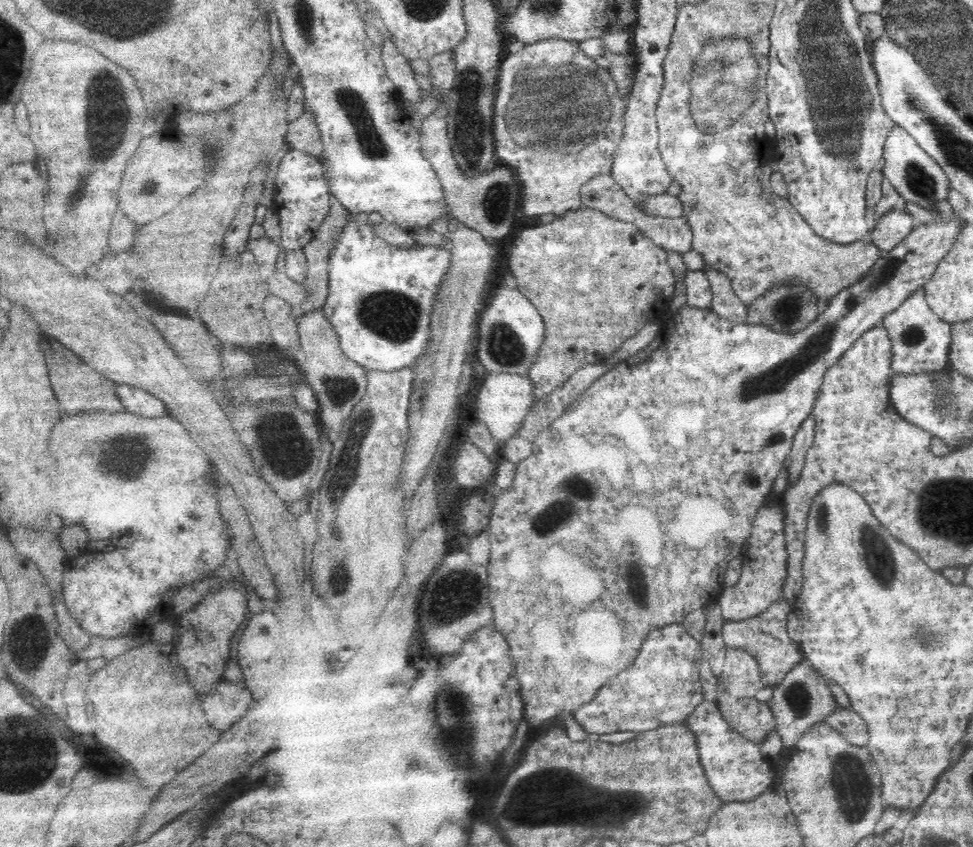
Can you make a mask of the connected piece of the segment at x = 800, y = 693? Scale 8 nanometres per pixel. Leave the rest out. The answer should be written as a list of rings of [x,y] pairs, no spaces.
[[[800,660],[785,674],[782,684],[773,690],[769,705],[774,715],[777,733],[785,746],[795,745],[808,729],[825,726],[826,718],[839,708],[838,701],[830,691],[830,683],[811,662]]]

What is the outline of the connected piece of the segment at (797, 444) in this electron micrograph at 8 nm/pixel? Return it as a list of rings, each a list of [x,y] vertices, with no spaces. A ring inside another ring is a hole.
[[[811,413],[800,425],[794,435],[794,442],[788,458],[787,469],[789,470],[788,484],[794,486],[800,478],[805,466],[807,450],[812,446],[815,439],[815,418]]]

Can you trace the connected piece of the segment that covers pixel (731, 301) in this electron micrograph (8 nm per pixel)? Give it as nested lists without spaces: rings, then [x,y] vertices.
[[[716,269],[704,270],[713,290],[711,308],[718,317],[734,322],[747,322],[747,306],[734,292],[730,277]]]

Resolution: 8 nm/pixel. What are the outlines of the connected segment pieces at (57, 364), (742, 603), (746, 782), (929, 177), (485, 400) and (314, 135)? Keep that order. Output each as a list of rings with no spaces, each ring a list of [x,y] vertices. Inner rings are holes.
[[[54,338],[40,339],[40,348],[46,356],[50,356],[50,360],[46,358],[48,364],[49,378],[52,380],[54,392],[60,400],[60,406],[64,412],[94,412],[94,410],[104,410],[104,412],[124,412],[124,406],[120,402],[120,398],[116,396],[116,384],[108,378],[104,378],[100,372],[94,372],[88,364],[84,364],[72,350],[64,348],[58,340]]]
[[[776,502],[770,506],[762,506],[762,510],[758,512],[752,526],[748,552],[742,556],[741,578],[734,583],[734,586],[726,587],[726,590],[721,592],[720,598],[716,600],[722,616],[727,620],[741,621],[762,615],[771,604],[783,598],[786,578],[788,578],[784,514],[780,504]]]
[[[703,700],[690,714],[686,724],[694,732],[704,774],[722,802],[752,800],[772,784],[776,772],[760,753],[760,747],[744,738],[724,720],[716,702]]]
[[[897,124],[890,126],[890,135],[884,144],[883,163],[880,165],[884,178],[894,185],[906,203],[932,211],[938,202],[948,198],[951,182],[943,168],[918,144],[906,130]]]
[[[488,373],[483,377],[482,386],[476,394],[476,416],[486,424],[495,442],[501,446],[520,430],[535,401],[534,383],[528,375]]]
[[[304,111],[297,119],[289,122],[286,142],[296,150],[304,151],[315,157],[323,154],[324,146],[321,133],[316,123],[316,117],[310,112]]]

